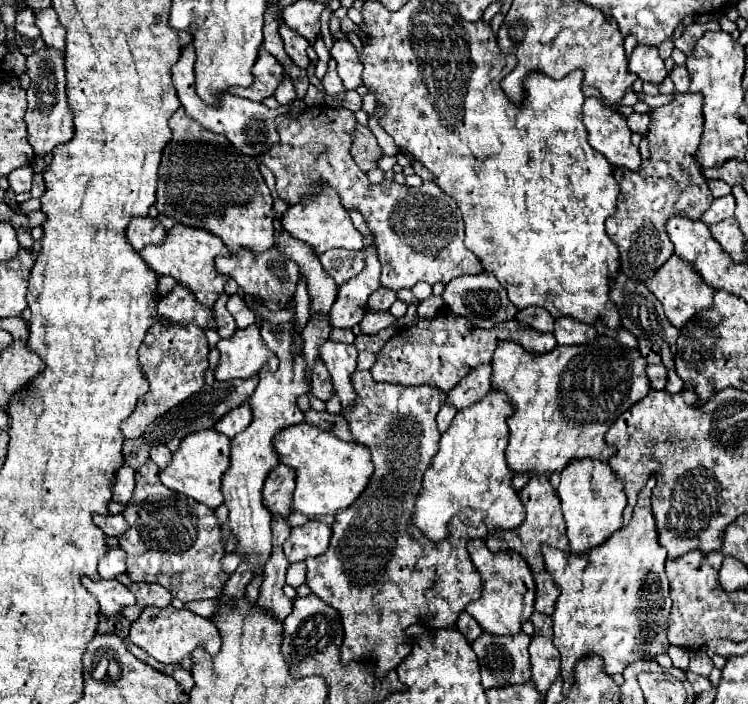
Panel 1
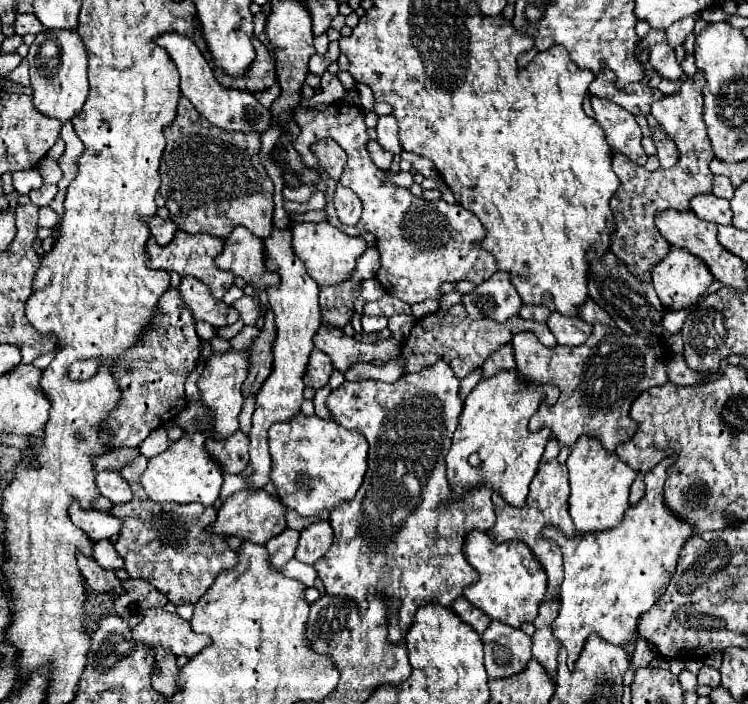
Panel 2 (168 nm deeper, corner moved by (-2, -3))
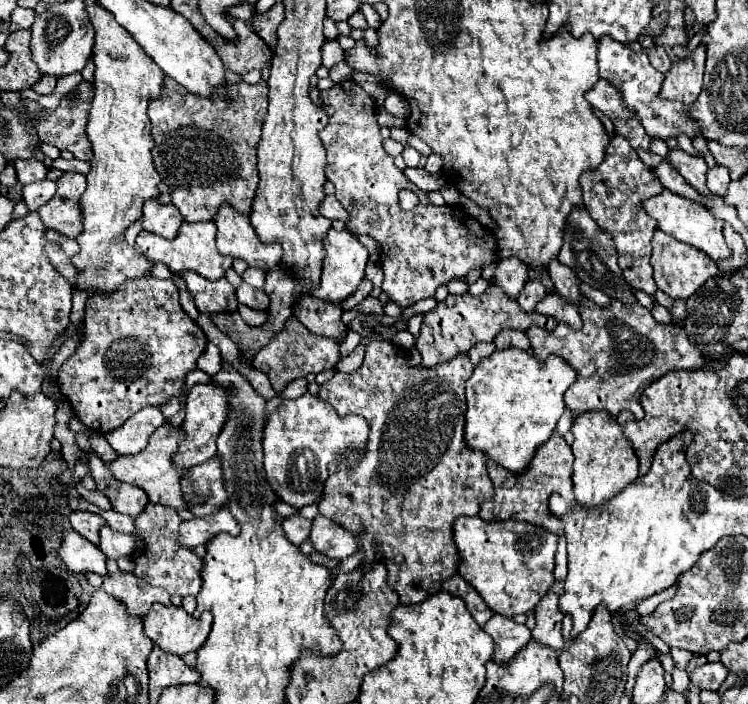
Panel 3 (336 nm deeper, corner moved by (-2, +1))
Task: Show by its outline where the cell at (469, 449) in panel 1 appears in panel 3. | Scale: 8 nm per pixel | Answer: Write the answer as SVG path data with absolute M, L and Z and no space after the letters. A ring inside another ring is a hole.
M504 349L494 351L488 359L484 359L466 381L466 425L464 425L464 441L470 449L484 451L494 463L504 467L510 473L524 473L536 449L550 439L554 433L556 421L564 413L564 391L576 381L576 371L568 367L560 357L550 357L544 367L538 365L536 357L522 349Z

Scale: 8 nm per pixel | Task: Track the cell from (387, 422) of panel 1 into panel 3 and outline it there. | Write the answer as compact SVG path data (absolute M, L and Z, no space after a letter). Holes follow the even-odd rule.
M372 341L366 347L364 365L346 375L336 371L330 381L320 385L318 397L328 401L338 415L362 415L370 423L370 439L364 459L353 465L348 459L329 466L329 477L318 503L318 511L334 523L354 533L358 551L364 553L362 569L370 571L378 555L388 565L388 579L400 595L402 605L412 605L428 597L426 589L438 593L442 583L458 573L460 555L454 543L454 521L460 515L478 515L484 501L494 497L492 481L486 471L488 457L472 451L464 443L464 383L474 367L468 355L458 355L434 367L410 367L404 351L388 341Z

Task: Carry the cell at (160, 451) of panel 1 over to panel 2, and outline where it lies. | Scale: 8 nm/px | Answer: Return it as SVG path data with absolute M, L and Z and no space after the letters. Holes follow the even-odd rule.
M158 427L158 429L154 429L154 431L140 443L138 451L140 451L140 455L144 455L144 457L154 457L154 455L166 451L166 447L168 447L166 429Z

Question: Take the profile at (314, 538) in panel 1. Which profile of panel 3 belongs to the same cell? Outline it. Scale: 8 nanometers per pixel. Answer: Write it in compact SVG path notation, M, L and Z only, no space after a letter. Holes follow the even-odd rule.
M316 515L312 521L310 543L314 551L330 557L330 559L344 559L356 551L356 539L350 531L338 527L334 521L326 519L324 515Z

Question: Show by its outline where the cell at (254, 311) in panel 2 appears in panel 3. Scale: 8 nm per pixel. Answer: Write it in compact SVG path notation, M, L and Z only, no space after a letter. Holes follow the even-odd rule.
M242 283L238 289L236 289L236 297L238 297L238 303L242 305L248 305L252 309L266 309L268 307L268 297L262 289L254 289L246 283Z

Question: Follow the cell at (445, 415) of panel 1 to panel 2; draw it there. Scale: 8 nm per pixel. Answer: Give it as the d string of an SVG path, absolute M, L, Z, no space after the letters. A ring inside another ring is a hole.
M474 369L472 373L468 373L464 379L462 379L462 383L460 383L460 395L462 395L462 399L466 399L466 395L476 387L476 383L482 379L482 369Z

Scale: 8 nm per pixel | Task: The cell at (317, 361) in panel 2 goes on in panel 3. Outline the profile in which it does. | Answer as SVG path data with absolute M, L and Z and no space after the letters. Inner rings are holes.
M290 317L284 325L284 329L276 335L278 339L274 339L272 343L268 343L266 347L262 347L258 351L258 355L254 357L254 367L262 369L268 373L270 377L270 383L274 387L276 393L280 393L292 379L298 379L298 377L306 377L310 373L318 375L326 369L334 369L334 365L338 363L340 359L340 351L338 351L338 343L332 341L332 339L322 339L310 331L306 331L306 327Z

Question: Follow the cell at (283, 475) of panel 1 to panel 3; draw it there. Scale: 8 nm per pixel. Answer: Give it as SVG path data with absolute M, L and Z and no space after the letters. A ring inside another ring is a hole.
M226 505L214 513L206 515L206 517L196 517L190 519L190 521L182 521L180 531L178 531L178 535L180 535L178 541L184 547L192 549L196 545L208 543L220 532L226 532L230 535L240 533L240 525Z

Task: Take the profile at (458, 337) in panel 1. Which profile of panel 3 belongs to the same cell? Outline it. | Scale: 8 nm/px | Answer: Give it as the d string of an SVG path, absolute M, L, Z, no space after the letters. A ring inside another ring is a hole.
M488 287L482 295L478 295L478 297L472 297L472 295L460 295L460 297L454 297L454 295L448 295L448 299L446 301L442 301L442 303L438 303L438 307L434 309L434 311L428 311L426 315L424 315L424 323L422 323L422 329L420 329L420 335L416 337L416 349L420 351L420 355L422 355L422 365L424 367L434 367L434 365L438 365L438 363L442 363L442 361L450 361L450 359L454 359L456 355L460 355L460 353L468 353L476 343L480 343L480 341L492 341L502 329L516 329L516 331L526 331L528 327L532 327L532 325L538 325L538 327L542 327L542 329L548 329L548 323L552 325L552 321L548 321L546 317L542 317L542 315L538 315L536 311L532 311L532 313L526 313L526 311L522 311L520 307L518 307L518 303L516 301L512 301L510 297L506 297L506 293L500 289L500 287Z

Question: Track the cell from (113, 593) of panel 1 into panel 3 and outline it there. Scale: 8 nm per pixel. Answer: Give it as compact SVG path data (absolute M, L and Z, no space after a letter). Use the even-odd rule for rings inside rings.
M68 531L64 535L62 547L58 549L58 555L66 563L68 571L72 573L98 573L98 575L108 575L106 571L106 555L88 539L82 539L76 531Z

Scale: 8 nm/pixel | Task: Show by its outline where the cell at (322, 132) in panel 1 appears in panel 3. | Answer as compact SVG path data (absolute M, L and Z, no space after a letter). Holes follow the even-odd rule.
M352 79L336 83L332 89L320 91L320 99L324 105L330 105L334 109L328 125L320 131L320 141L328 153L326 177L336 187L336 199L342 203L346 211L350 209L348 211L350 219L346 221L346 229L350 229L354 235L370 235L380 243L380 261L384 271L382 289L392 297L392 301L396 301L400 307L412 307L414 303L426 297L434 297L436 289L448 285L452 279L464 279L470 269L484 269L486 265L494 263L496 239L492 231L484 227L476 217L464 213L460 207L432 205L426 193L420 191L414 183L410 183L404 177L404 173L394 165L392 157L386 155L382 147L380 125L376 123L376 105L372 97L368 97L360 89L360 85L356 85ZM402 189L410 189L412 193L418 195L418 205L410 211L402 209L398 203L398 193Z

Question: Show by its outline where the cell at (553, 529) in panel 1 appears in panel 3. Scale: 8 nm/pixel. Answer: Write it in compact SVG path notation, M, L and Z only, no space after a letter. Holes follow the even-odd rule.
M554 433L544 445L538 447L528 469L520 475L502 471L500 465L496 465L494 461L488 461L488 473L494 483L494 499L490 501L490 503L494 503L494 515L498 517L498 507L504 507L506 509L504 515L512 515L514 521L540 525L540 527L546 527L546 531L554 533L556 537L562 537L562 523L560 523L560 519L550 515L548 497L558 493L558 495L562 495L562 499L568 505L576 503L574 493L572 493L572 479L570 479L572 477L572 461L574 461L572 449L564 441L564 437L558 433Z

